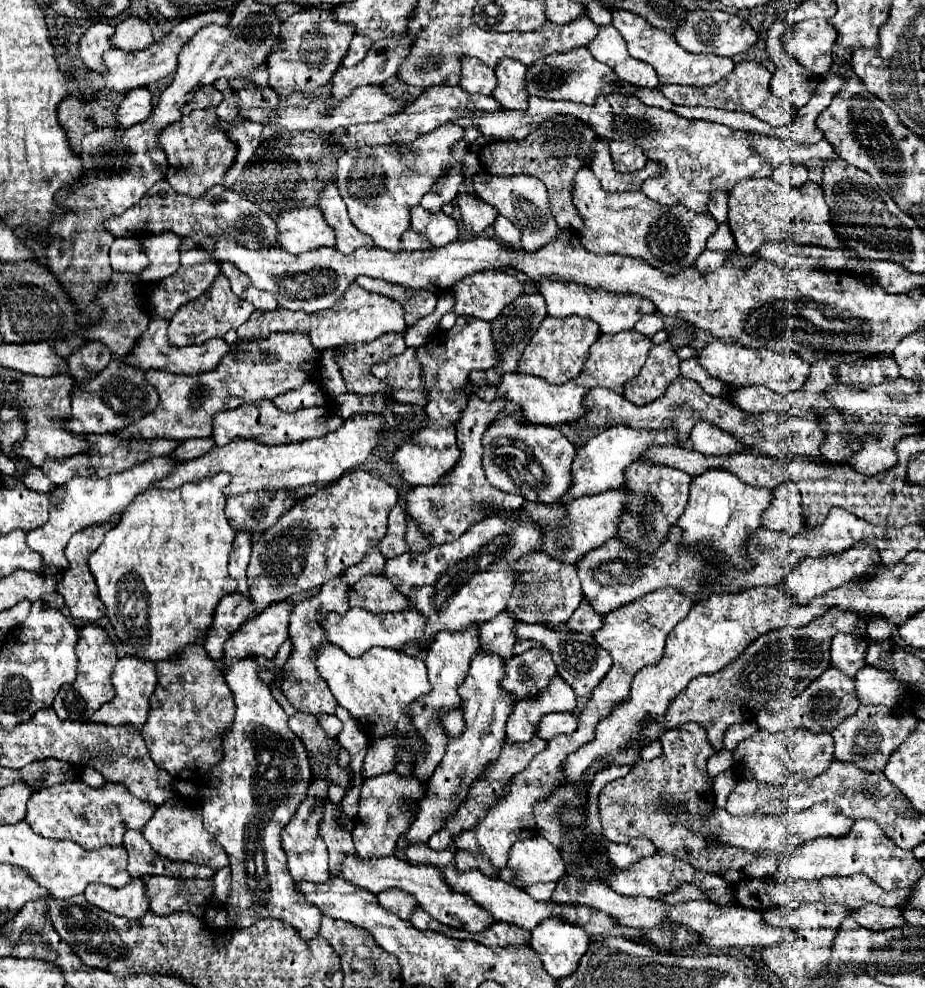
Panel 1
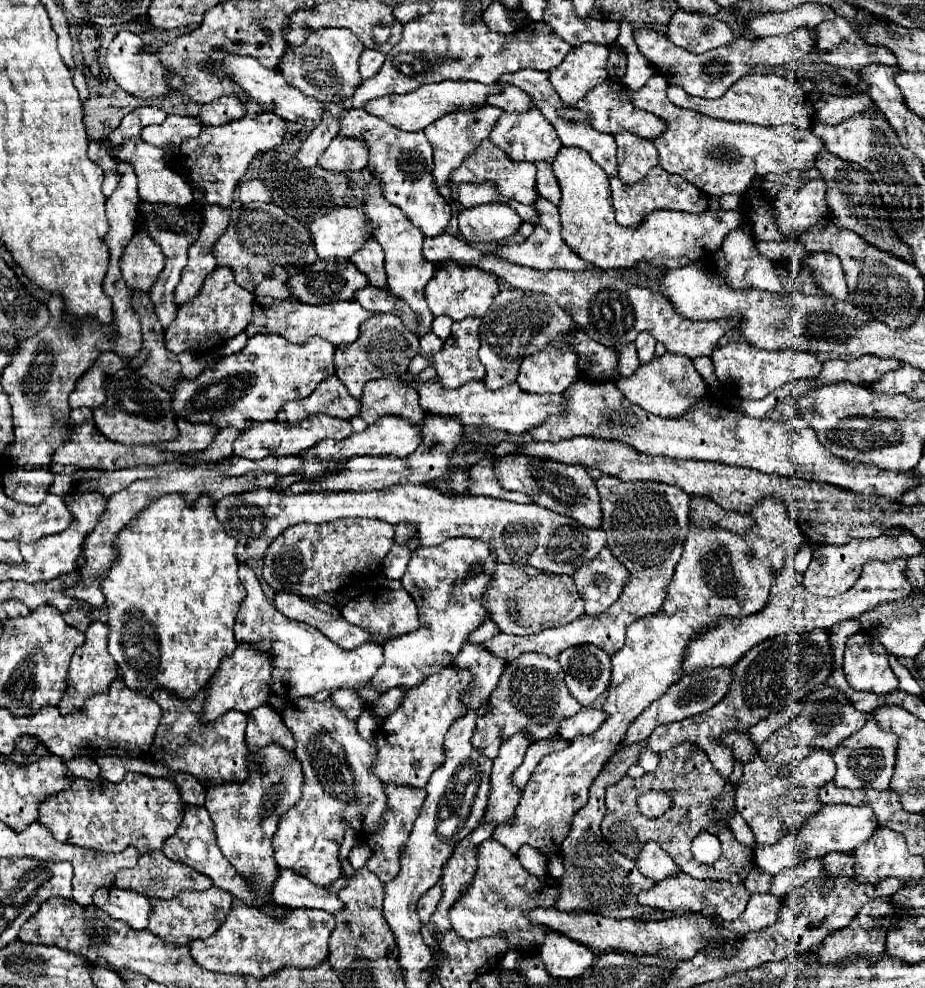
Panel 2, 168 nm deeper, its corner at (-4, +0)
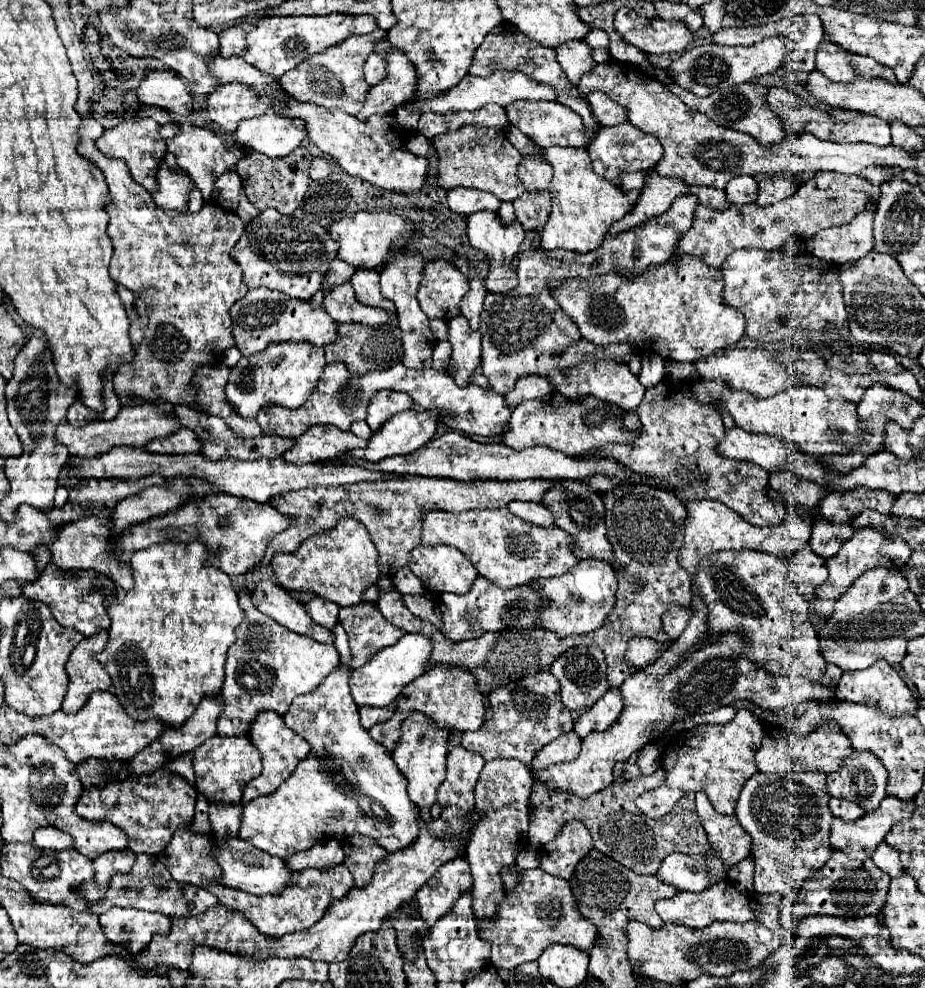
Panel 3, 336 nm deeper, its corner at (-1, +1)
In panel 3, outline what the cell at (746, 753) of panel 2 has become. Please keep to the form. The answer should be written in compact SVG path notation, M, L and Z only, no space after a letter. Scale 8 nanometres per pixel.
M737 711L737 715L725 725L699 725L691 731L679 733L679 737L671 739L663 749L665 781L657 789L637 797L637 807L645 815L659 819L667 815L685 793L701 791L721 815L735 815L735 803L745 781L757 773L755 753L759 751L761 741L761 721L749 711Z

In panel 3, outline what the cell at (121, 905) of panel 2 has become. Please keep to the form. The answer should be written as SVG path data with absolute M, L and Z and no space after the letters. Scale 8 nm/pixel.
M113 907L99 917L101 929L109 943L123 945L131 955L141 953L153 935L169 935L171 919L157 913L137 911L133 907Z

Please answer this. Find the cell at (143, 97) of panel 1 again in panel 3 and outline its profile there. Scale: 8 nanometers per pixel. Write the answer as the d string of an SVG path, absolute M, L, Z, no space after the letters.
M123 119L117 127L107 129L97 139L97 149L109 159L123 159L129 165L133 179L139 185L143 185L149 193L157 191L155 173L157 173L159 161L165 157L165 141L159 137L159 127L161 125L153 119Z

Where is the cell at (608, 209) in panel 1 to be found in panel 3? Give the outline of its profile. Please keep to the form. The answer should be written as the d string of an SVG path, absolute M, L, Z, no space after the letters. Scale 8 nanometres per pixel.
M551 146L545 149L545 161L553 167L553 181L551 181L551 189L549 189L549 193L551 193L551 219L547 221L545 229L541 231L541 247L543 249L567 249L567 251L577 251L577 253L595 251L605 237L609 223L621 219L628 213L633 208L640 192L631 190L629 193L624 193L611 185L607 179L593 175L587 149L582 147Z

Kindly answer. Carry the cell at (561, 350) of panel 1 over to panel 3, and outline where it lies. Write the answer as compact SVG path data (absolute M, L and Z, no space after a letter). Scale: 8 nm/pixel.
M529 375L525 379L521 379L521 383L517 383L517 387L505 395L505 403L509 407L527 401L527 399L543 399L545 395L553 393L553 389L549 387L549 379L541 379L537 375Z

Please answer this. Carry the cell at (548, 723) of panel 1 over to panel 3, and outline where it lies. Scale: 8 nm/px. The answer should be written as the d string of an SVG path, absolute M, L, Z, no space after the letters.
M611 687L591 709L587 709L579 721L575 723L575 733L583 739L591 731L607 731L611 725L617 723L623 711L623 697L621 691Z

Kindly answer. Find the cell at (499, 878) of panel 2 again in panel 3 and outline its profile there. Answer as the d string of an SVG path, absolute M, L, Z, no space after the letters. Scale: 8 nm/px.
M541 869L525 871L521 885L513 893L505 895L497 917L477 923L481 939L491 943L491 963L501 969L515 969L521 963L537 961L545 947L553 943L569 943L583 951L591 951L597 943L597 925L589 923L581 915L569 881L557 879Z

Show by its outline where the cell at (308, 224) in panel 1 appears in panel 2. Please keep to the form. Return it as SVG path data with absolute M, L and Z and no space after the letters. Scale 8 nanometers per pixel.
M342 206L308 224L316 256L326 258L348 258L364 240L372 236L366 226L362 208Z

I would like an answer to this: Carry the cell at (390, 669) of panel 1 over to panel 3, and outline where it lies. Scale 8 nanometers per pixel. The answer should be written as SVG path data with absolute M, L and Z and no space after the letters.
M241 591L239 607L245 617L235 629L237 641L227 653L225 683L221 689L223 711L217 717L217 735L221 737L247 737L253 721L265 711L275 711L283 717L297 695L317 689L329 671L339 667L339 653L333 645L297 635L261 615L251 603L251 591Z

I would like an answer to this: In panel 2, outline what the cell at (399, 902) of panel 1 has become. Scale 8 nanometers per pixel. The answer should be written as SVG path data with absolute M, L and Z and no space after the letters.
M440 884L432 886L426 894L420 896L418 906L416 906L416 912L418 912L418 918L422 920L422 924L426 924L426 922L430 920L430 916L432 916L432 912L434 912L436 904L438 904L438 900L440 900L440 896L442 896L442 888L440 888Z

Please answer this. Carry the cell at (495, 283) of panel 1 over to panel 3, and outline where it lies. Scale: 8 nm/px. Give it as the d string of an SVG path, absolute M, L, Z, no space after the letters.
M427 261L419 283L417 299L429 319L445 319L459 315L459 301L469 291L465 275L447 261Z

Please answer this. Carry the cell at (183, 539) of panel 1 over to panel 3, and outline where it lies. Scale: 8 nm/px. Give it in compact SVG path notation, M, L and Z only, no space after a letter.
M159 543L137 551L131 559L135 587L119 603L109 605L109 643L95 655L113 681L113 693L133 721L157 719L167 727L181 727L197 709L201 699L217 697L223 687L227 649L235 643L235 627L243 611L229 575L217 567L205 567L205 547L197 543Z

